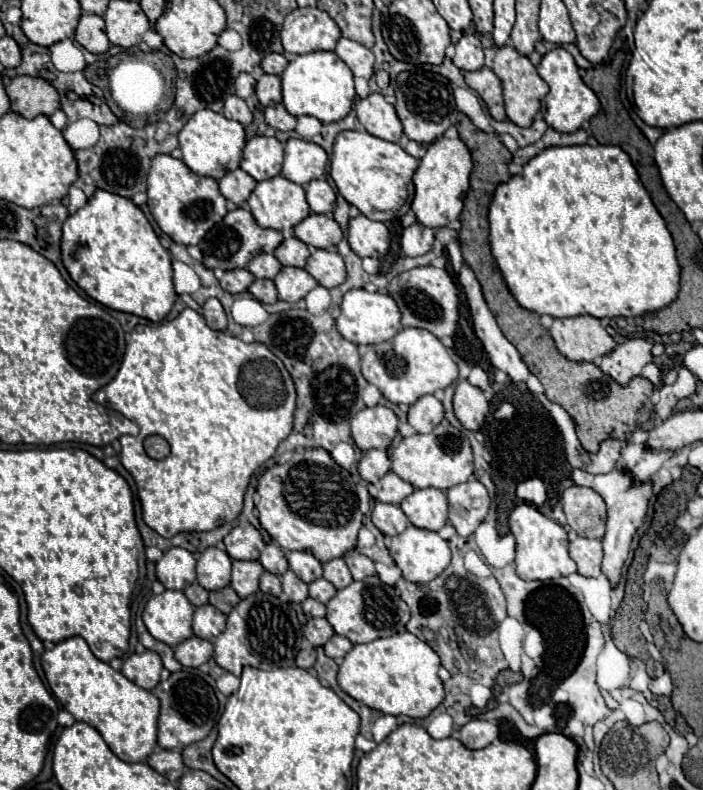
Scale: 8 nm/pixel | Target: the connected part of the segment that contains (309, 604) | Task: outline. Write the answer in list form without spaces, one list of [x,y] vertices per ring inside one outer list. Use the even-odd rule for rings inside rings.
[[[306,599],[304,603],[302,603],[302,611],[304,611],[304,615],[308,617],[308,619],[312,619],[312,617],[324,617],[326,615],[326,605],[324,603],[320,603],[320,601],[316,601],[316,599]]]

